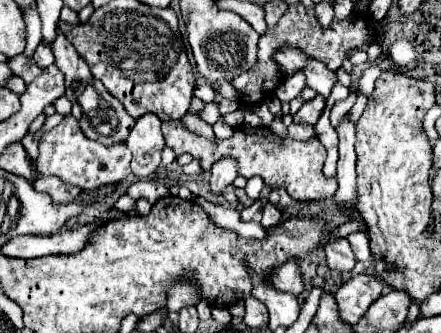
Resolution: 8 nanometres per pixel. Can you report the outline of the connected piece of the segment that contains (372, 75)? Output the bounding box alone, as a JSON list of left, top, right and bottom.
[355,66,381,96]

